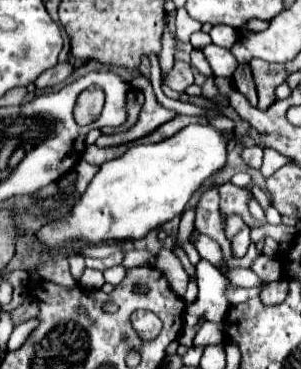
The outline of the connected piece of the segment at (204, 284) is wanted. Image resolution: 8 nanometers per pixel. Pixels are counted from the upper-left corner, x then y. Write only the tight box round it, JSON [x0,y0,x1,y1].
[185,259,229,327]

